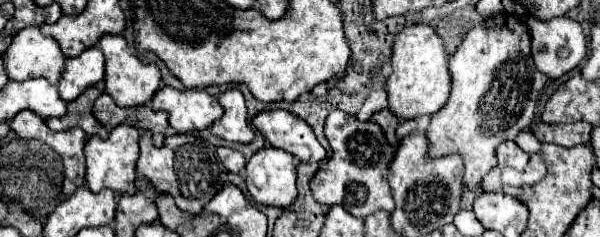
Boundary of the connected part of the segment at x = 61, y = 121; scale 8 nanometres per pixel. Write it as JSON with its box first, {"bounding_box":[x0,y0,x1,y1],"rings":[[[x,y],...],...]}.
{"bounding_box":[46,82,104,136],"rings":[[[104,82],[94,84],[92,88],[86,88],[76,100],[68,102],[64,118],[48,118],[46,126],[50,130],[70,130],[78,126],[88,136],[96,136],[100,130],[100,122],[92,116],[92,104],[102,94],[104,94]]]}

